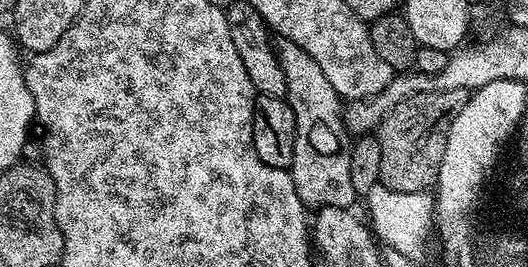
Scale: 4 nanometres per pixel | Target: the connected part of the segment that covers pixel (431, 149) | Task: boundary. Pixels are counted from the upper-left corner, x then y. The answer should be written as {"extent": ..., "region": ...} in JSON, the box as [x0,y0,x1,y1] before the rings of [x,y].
{"extent":[375,88,470,192],"region":[[[463,88],[428,90],[404,98],[384,118],[375,133],[379,140],[380,185],[395,192],[429,192],[437,185],[439,164],[443,164],[443,148],[447,148],[447,132],[463,104],[467,104],[470,91]]]}

